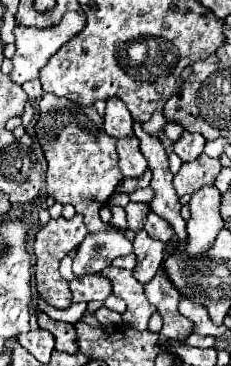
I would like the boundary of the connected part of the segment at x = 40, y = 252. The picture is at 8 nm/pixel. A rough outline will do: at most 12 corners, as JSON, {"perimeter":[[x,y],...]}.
{"perimeter":[[82,216],[50,220],[35,236],[38,292],[72,306],[61,260],[82,244]]}

